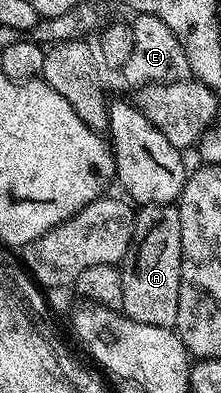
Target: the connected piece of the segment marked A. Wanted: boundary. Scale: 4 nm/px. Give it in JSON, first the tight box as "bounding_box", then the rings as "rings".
{"bounding_box":[121,204,181,327],"rings":[[[175,204],[144,206],[136,213],[131,246],[121,266],[123,275],[122,313],[141,324],[174,327],[181,292],[181,216]]]}

